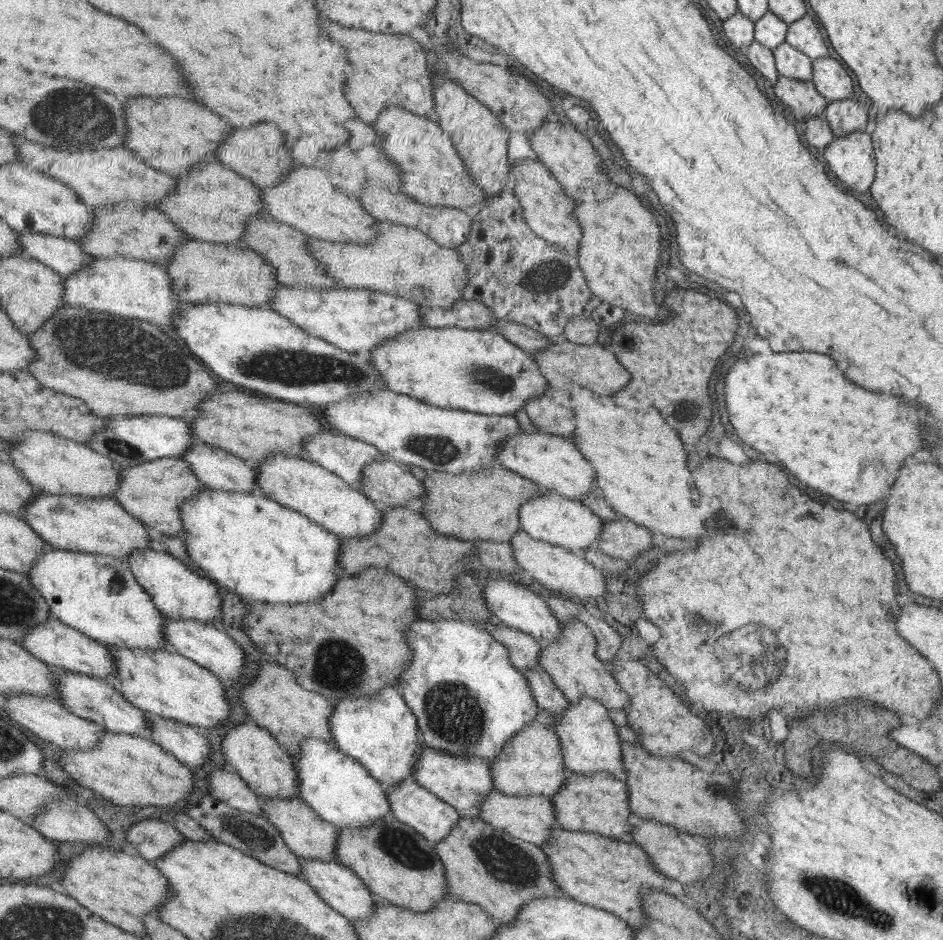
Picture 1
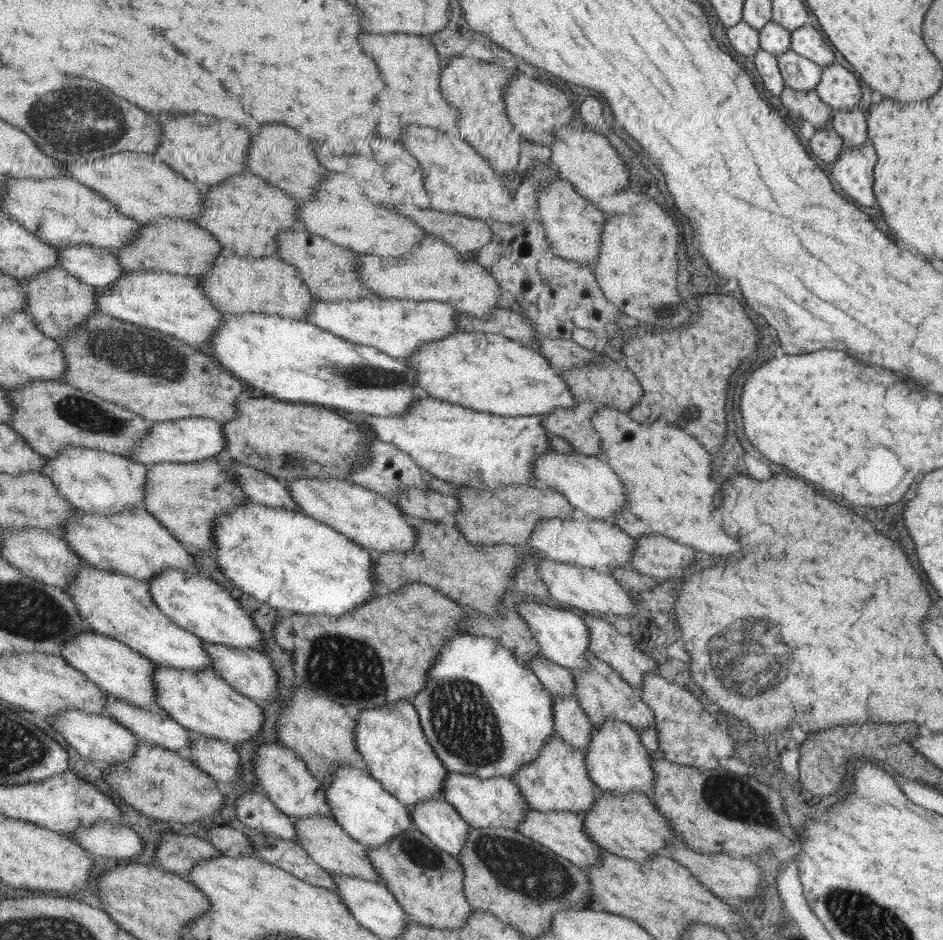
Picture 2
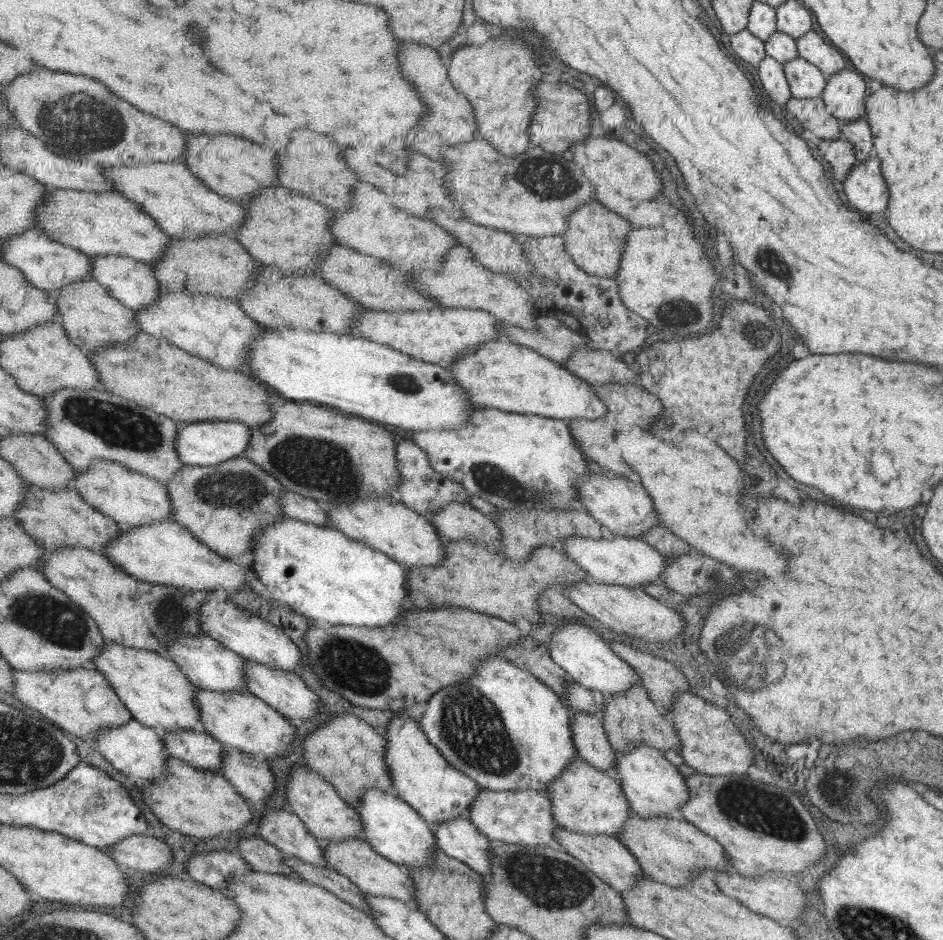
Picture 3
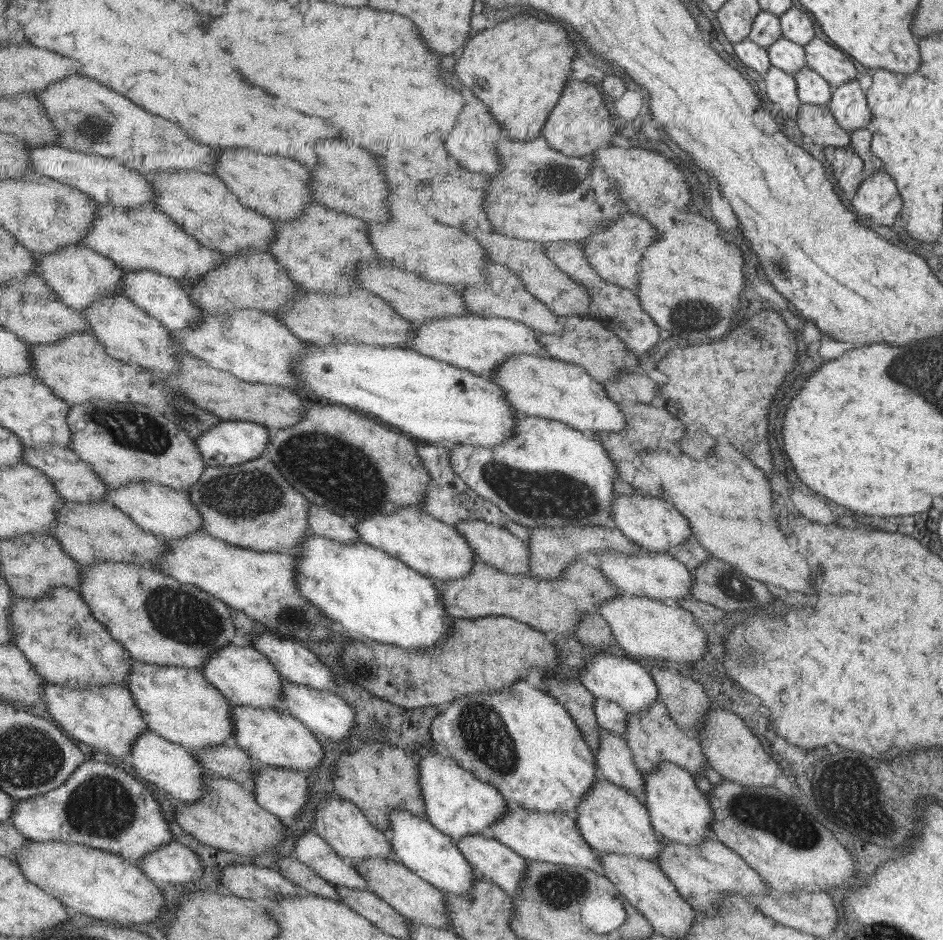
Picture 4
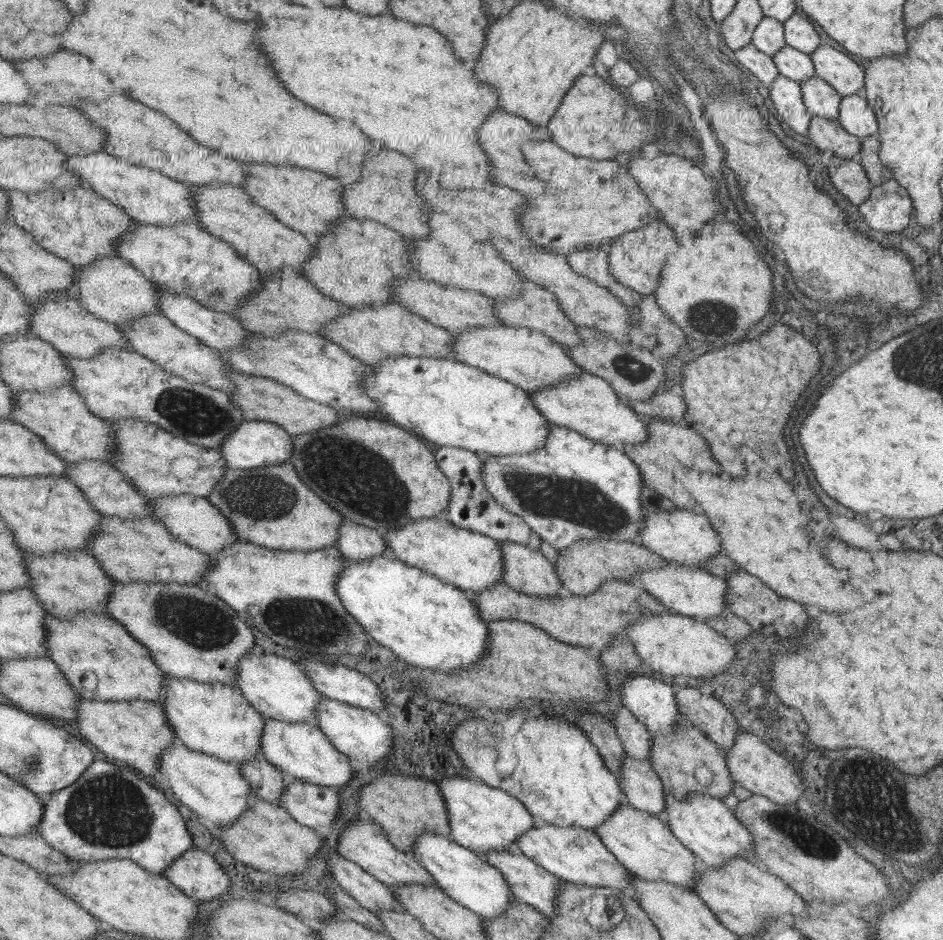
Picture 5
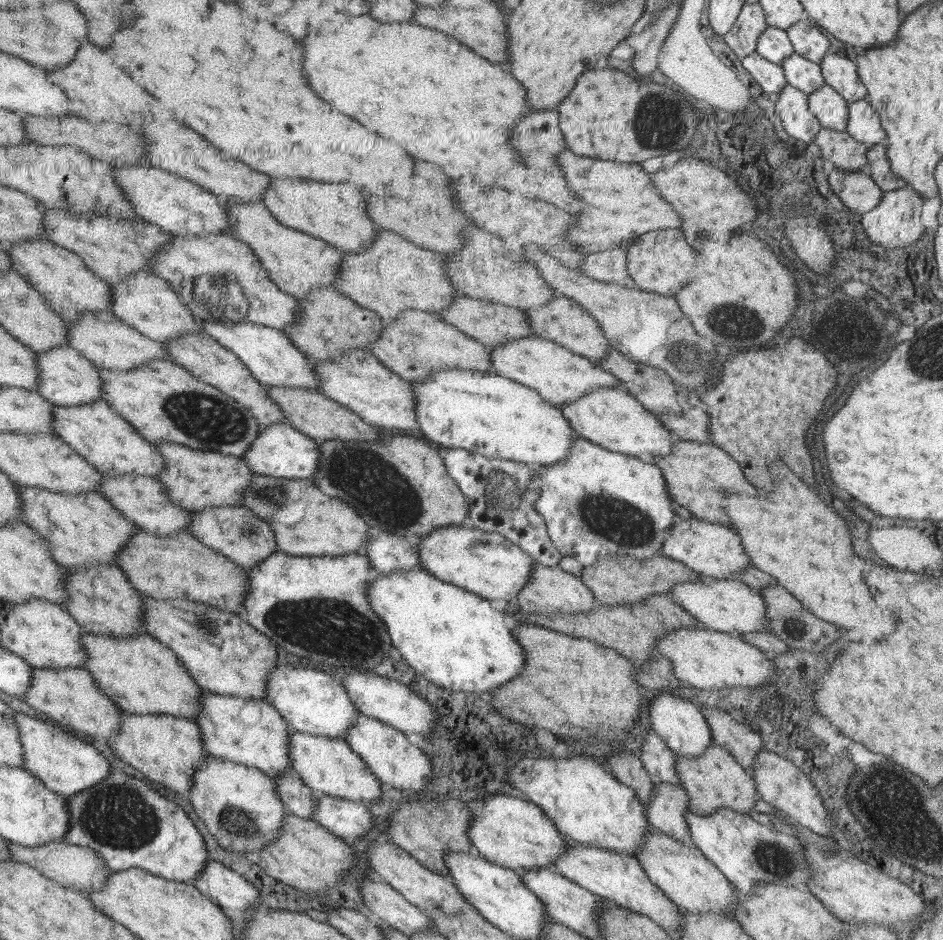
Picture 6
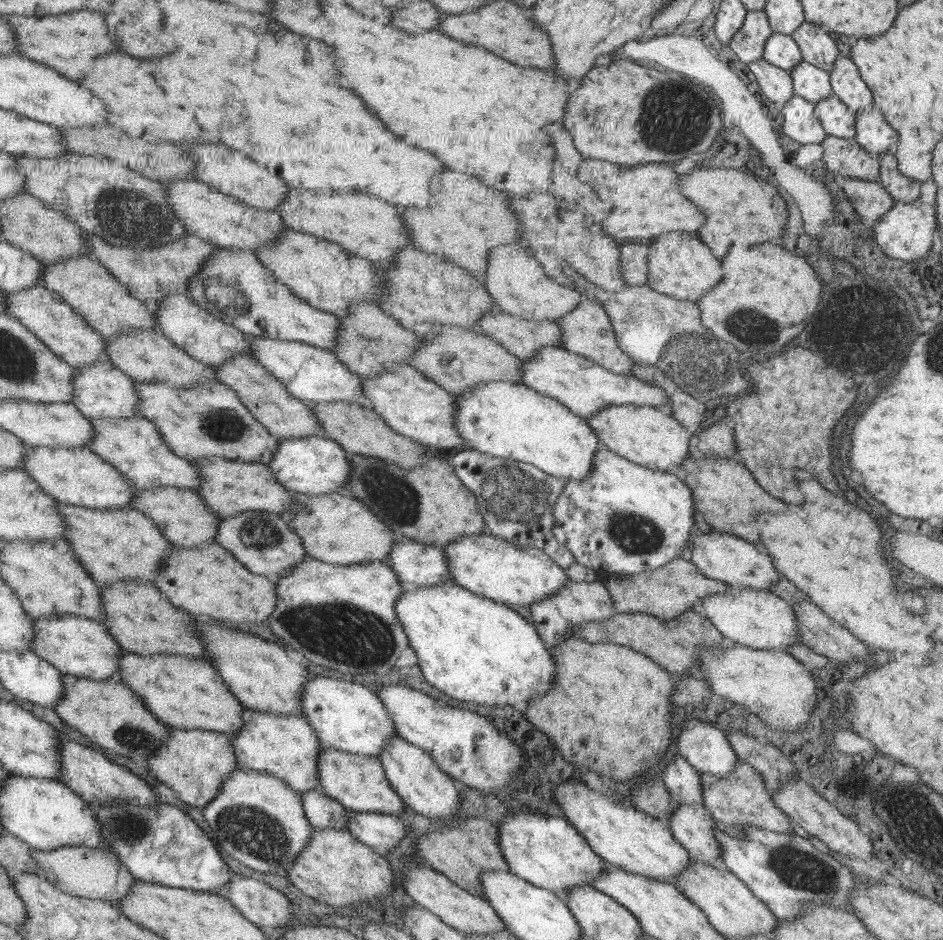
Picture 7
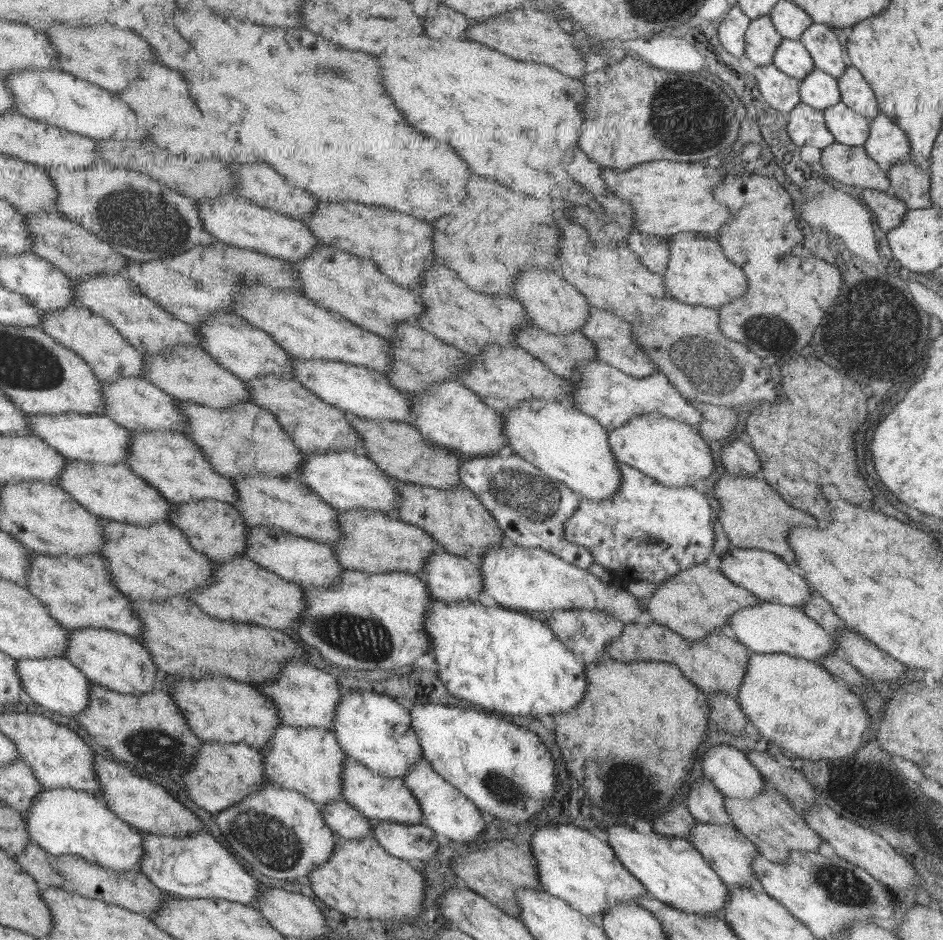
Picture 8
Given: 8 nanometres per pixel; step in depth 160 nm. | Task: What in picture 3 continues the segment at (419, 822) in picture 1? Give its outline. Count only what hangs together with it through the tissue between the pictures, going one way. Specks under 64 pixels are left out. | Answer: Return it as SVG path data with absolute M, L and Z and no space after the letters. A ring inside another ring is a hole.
M467 817L437 822L432 828L436 846L443 854L465 863L482 876L490 874L489 838L481 834Z

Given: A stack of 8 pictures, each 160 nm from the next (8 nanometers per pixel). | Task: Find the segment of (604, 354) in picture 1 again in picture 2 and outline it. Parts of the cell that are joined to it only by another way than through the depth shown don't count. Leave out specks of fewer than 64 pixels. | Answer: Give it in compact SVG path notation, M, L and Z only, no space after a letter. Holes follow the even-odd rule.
M605 360L599 363L587 363L577 368L557 371L557 374L569 386L574 396L575 405L571 409L556 408L542 416L541 428L552 435L563 438L576 452L587 455L600 455L600 442L597 433L591 426L592 414L600 406L611 406L621 412L628 410L641 398L642 388L638 383L639 374L623 370L615 363Z

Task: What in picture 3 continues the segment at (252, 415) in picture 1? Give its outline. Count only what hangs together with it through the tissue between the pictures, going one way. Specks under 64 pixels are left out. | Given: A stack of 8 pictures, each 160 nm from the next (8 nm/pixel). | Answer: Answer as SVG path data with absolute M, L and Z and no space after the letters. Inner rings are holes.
M289 400L273 401L268 406L272 418L261 425L251 425L249 445L241 454L265 469L283 489L312 498L322 505L349 506L364 498L393 496L400 482L396 443L393 435L380 424L341 413L331 407Z

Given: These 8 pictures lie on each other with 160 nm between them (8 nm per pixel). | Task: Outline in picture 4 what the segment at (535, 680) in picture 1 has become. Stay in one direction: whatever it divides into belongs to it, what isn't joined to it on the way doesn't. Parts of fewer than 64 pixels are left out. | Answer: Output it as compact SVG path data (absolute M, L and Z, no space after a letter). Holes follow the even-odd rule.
M603 728L598 735L599 745L593 750L597 775L642 798L644 780L641 770L635 765L632 752L625 746L624 739Z

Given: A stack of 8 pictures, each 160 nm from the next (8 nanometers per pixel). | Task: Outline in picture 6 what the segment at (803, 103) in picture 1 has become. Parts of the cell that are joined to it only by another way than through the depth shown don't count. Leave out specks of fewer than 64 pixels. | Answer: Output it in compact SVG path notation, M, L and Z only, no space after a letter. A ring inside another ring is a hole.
M820 128L812 142L819 147L821 158L835 167L845 171L866 169L866 146L845 132Z

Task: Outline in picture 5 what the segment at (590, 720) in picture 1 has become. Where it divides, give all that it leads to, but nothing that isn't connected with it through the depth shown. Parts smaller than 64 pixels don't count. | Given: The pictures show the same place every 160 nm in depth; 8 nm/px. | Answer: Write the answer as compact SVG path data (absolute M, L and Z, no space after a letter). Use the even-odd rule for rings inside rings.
M695 792L677 799L665 793L665 809L661 818L680 842L692 851L698 862L706 867L720 868L736 856L754 861L752 834L738 821L734 812L723 805L721 799Z

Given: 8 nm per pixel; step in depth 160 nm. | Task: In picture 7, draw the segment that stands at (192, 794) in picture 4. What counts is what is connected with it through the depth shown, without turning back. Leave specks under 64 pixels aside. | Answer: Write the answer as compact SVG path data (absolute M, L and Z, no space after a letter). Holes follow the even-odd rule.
M236 767L230 772L230 776L226 776L226 780L222 780L220 794L207 806L201 808L201 811L207 826L217 836L217 842L224 852L240 864L257 872L283 873L285 868L294 864L296 854L300 854L312 838L313 826L306 818L300 792L293 790L274 775L268 775L263 771Z

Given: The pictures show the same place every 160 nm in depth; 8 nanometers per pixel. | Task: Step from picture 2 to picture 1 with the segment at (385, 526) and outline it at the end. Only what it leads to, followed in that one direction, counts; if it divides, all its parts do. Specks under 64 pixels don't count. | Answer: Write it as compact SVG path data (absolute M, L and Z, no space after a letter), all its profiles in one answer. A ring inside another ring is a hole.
M274 452L266 460L257 462L255 468L258 470L256 476L258 494L309 517L325 530L342 538L368 536L376 532L382 522L379 505L374 504L357 488L350 487L344 479L340 479L315 462L303 457Z

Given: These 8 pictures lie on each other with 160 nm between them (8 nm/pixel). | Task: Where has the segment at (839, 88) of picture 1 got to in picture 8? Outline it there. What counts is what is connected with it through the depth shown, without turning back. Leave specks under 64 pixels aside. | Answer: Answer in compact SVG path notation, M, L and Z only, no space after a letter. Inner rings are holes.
M880 112L870 120L867 139L862 144L868 158L884 171L898 161L909 160L909 141L901 128Z

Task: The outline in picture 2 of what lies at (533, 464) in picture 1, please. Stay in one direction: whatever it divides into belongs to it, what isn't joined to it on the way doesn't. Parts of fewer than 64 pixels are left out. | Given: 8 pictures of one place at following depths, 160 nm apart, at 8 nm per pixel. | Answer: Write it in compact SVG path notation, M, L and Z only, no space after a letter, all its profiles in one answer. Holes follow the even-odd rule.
M550 449L534 462L532 473L537 486L558 492L569 506L593 520L613 522L614 514L626 508L626 492L621 478L598 456L576 451L560 454Z

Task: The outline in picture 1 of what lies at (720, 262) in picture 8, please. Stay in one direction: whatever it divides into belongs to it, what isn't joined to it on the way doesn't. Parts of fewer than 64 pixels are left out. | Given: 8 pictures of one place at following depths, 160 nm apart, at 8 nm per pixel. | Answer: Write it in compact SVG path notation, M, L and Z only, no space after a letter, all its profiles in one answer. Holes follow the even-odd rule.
M519 162L513 166L513 171L510 172L510 182L515 186L512 188L513 194L523 208L522 214L528 226L547 242L557 244L567 253L577 254L581 228L579 228L578 220L573 218L575 202L569 200L569 204L567 204L567 198L561 192L559 184L549 176L547 168L539 162Z

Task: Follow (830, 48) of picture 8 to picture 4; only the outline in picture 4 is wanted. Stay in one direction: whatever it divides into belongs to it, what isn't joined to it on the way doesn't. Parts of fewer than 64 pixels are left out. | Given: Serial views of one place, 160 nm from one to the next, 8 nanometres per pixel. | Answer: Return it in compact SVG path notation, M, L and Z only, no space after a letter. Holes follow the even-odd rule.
M798 5L788 8L778 17L783 38L803 47L814 37L813 22Z

